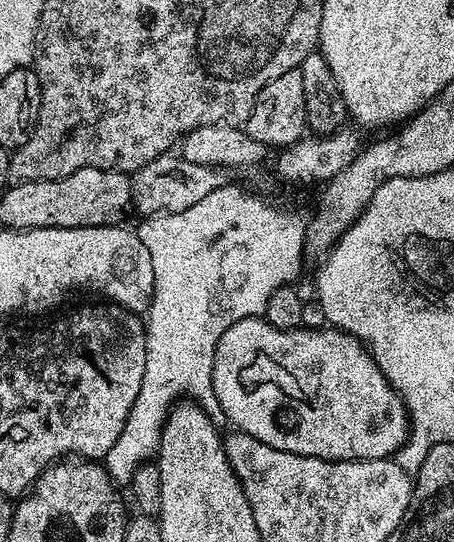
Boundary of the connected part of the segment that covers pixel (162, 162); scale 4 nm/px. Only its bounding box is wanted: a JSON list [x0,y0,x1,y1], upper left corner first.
[131,155,230,215]

